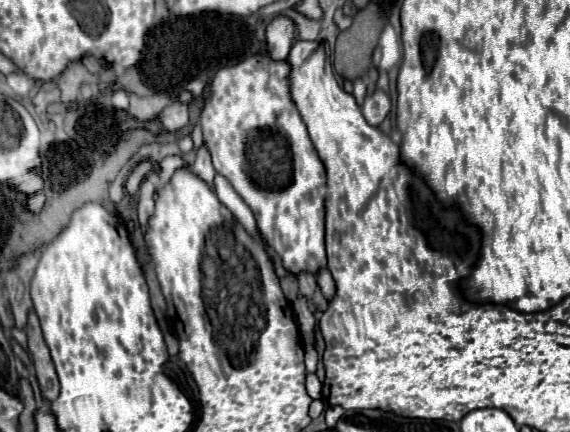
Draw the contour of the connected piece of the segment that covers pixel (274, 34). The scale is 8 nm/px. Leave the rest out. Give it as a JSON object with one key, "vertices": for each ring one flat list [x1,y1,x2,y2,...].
{"vertices":[[276,17,266,25,266,37,268,37,268,51,272,61,284,61,292,41,294,41,294,23,288,17]]}

